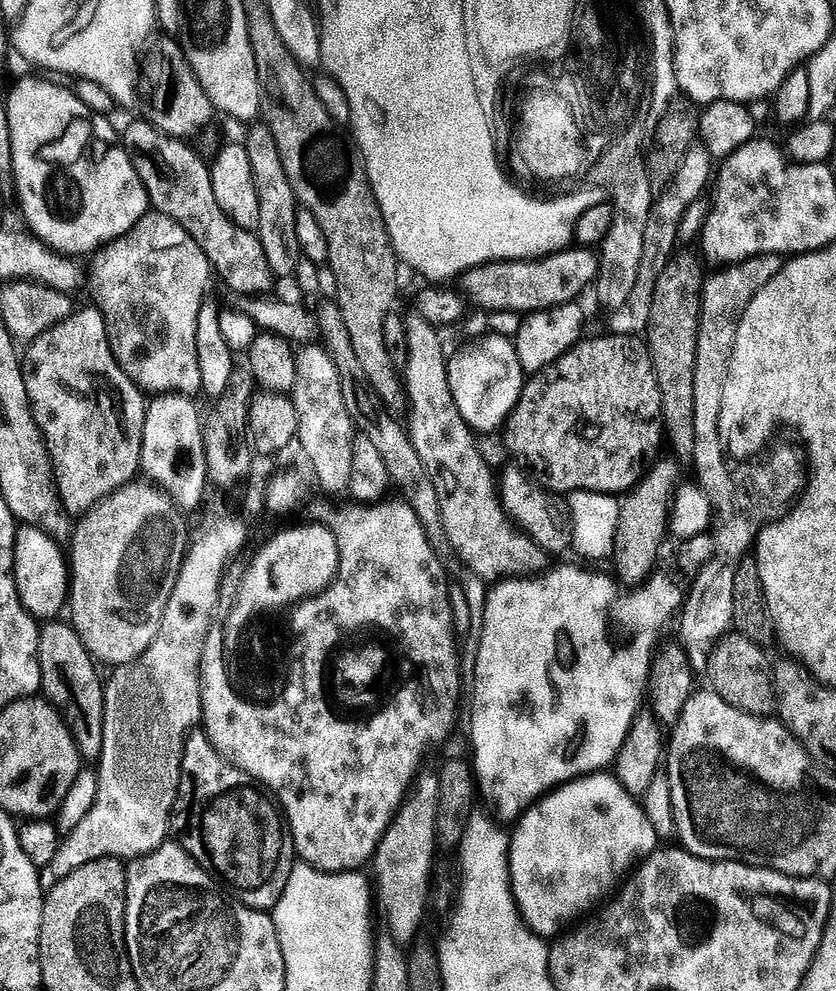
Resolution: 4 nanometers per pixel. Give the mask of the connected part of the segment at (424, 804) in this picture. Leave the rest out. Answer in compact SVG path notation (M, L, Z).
M436 774L426 776L415 785L414 791L400 805L400 811L396 813L396 819L380 839L374 857L374 888L378 893L379 915L381 912L389 920L389 934L394 939L405 942L415 940L421 931L420 923L423 922L424 911L428 908L428 883L432 880L432 859L438 856L436 819L440 801L440 777Z

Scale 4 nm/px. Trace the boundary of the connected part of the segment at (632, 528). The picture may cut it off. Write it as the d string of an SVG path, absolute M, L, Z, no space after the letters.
M672 464L651 465L644 479L623 497L620 505L620 521L617 522L615 551L610 563L616 567L614 576L621 585L640 586L653 575L652 567L660 556L660 547L664 544L664 536L669 535L668 513L678 488L676 468Z

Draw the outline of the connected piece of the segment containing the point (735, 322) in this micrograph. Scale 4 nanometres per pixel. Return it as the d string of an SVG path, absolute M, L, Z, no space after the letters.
M755 256L741 264L727 267L718 276L710 275L703 281L703 295L699 301L699 324L697 326L696 350L696 415L719 417L720 406L717 403L720 395L720 385L724 382L724 375L728 373L728 360L732 356L732 346L736 341L736 331L740 325L740 316L750 306L754 294L766 286L786 262L783 256Z

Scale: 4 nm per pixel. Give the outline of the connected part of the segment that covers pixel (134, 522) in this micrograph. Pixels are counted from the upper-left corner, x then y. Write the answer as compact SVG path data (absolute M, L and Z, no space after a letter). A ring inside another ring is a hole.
M119 488L114 495L96 505L91 512L81 519L81 524L75 525L71 533L72 552L70 548L70 612L72 617L70 623L76 630L78 638L84 644L89 655L96 652L93 661L97 656L104 656L105 660L127 660L136 652L136 644L144 644L152 632L159 634L160 623L146 622L146 616L140 610L140 602L132 604L126 596L122 598L118 590L118 570L124 556L124 550L136 530L142 526L142 514L146 512L146 506L136 506L136 498L132 498L132 490Z

